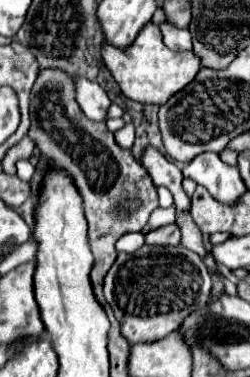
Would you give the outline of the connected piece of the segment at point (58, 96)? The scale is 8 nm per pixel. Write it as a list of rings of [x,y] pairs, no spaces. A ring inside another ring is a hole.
[[[39,71],[29,97],[29,117],[31,127],[27,137],[35,141],[43,155],[49,155],[57,167],[73,177],[83,195],[85,217],[89,223],[89,241],[95,255],[95,265],[90,273],[93,292],[101,305],[109,305],[104,298],[103,283],[111,263],[117,259],[115,243],[121,235],[129,231],[141,231],[145,227],[149,215],[159,207],[157,189],[149,179],[149,173],[143,169],[143,165],[137,163],[131,151],[121,149],[115,143],[113,133],[109,133],[105,123],[91,123],[83,115],[79,103],[75,101],[75,77],[67,71]],[[129,197],[141,199],[143,205],[133,215],[117,215],[117,203]]]

